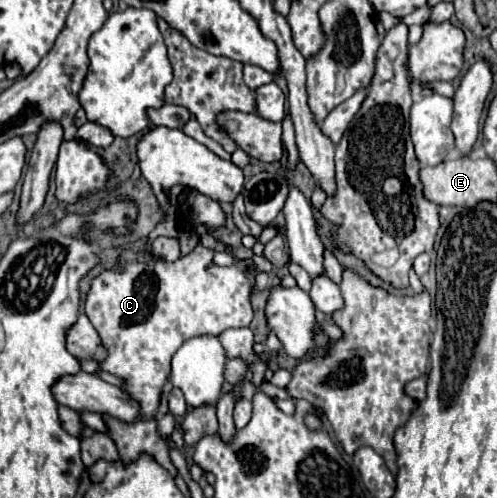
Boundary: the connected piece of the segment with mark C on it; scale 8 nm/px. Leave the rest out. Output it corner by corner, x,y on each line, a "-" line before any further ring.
197,245
187,257
181,257
175,263
165,263
163,259
157,259
151,253
139,255
139,253
127,251
121,257
121,271
103,271
99,277
93,279
91,291
85,301
85,313
89,321
93,323
93,327
99,331
103,345
107,347
107,359
101,363
101,369
127,381
121,389
141,403
141,413
143,413
143,421
131,423
131,425
103,415
109,429
109,437
117,445
123,465
137,461
139,455
149,455
171,475
177,475
177,469
169,461
169,447
157,435
155,431
157,421
153,419
159,407
163,383
171,371
171,357
191,337
219,335
221,331
231,327
247,327
253,319
249,295
251,295
251,283
245,271
241,267
213,265
213,251
205,249
203,245

